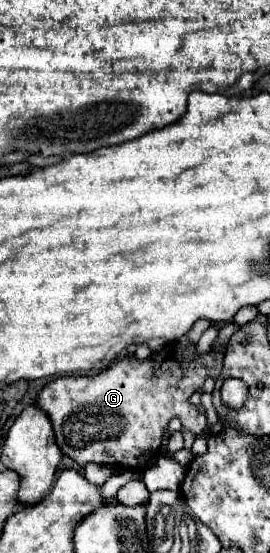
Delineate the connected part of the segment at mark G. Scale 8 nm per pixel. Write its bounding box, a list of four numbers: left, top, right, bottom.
[36,343,226,471]

